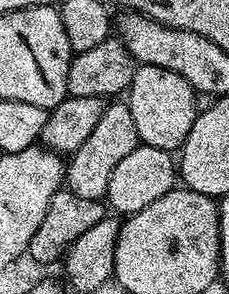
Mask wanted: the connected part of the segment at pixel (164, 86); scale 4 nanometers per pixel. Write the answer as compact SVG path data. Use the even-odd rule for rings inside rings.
M139 65L126 93L126 103L130 115L134 117L134 127L138 129L141 144L154 146L158 150L175 153L186 142L190 126L198 111L198 94L174 70L162 70L162 66Z

